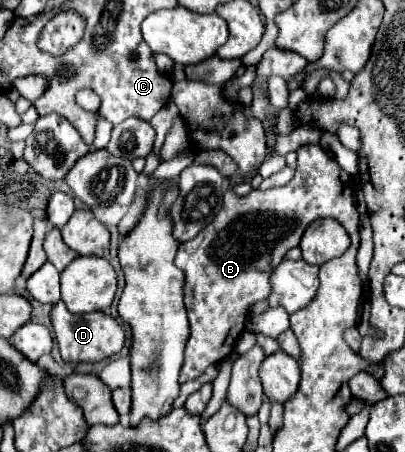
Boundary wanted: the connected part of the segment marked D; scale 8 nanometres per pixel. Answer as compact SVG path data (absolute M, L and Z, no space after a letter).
M58 302L50 312L50 320L60 346L60 354L66 362L100 362L104 358L118 354L124 346L124 338L126 338L124 328L120 326L118 320L114 320L106 312L72 314L62 302Z

